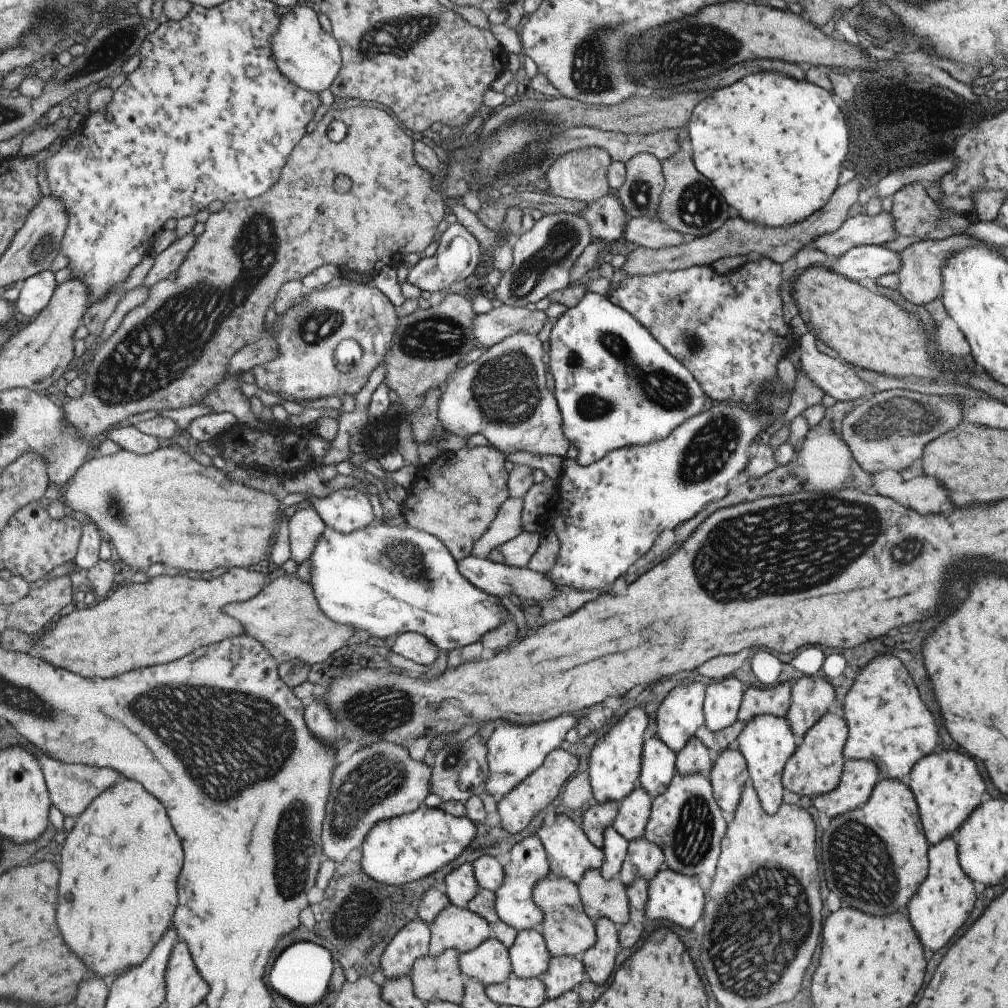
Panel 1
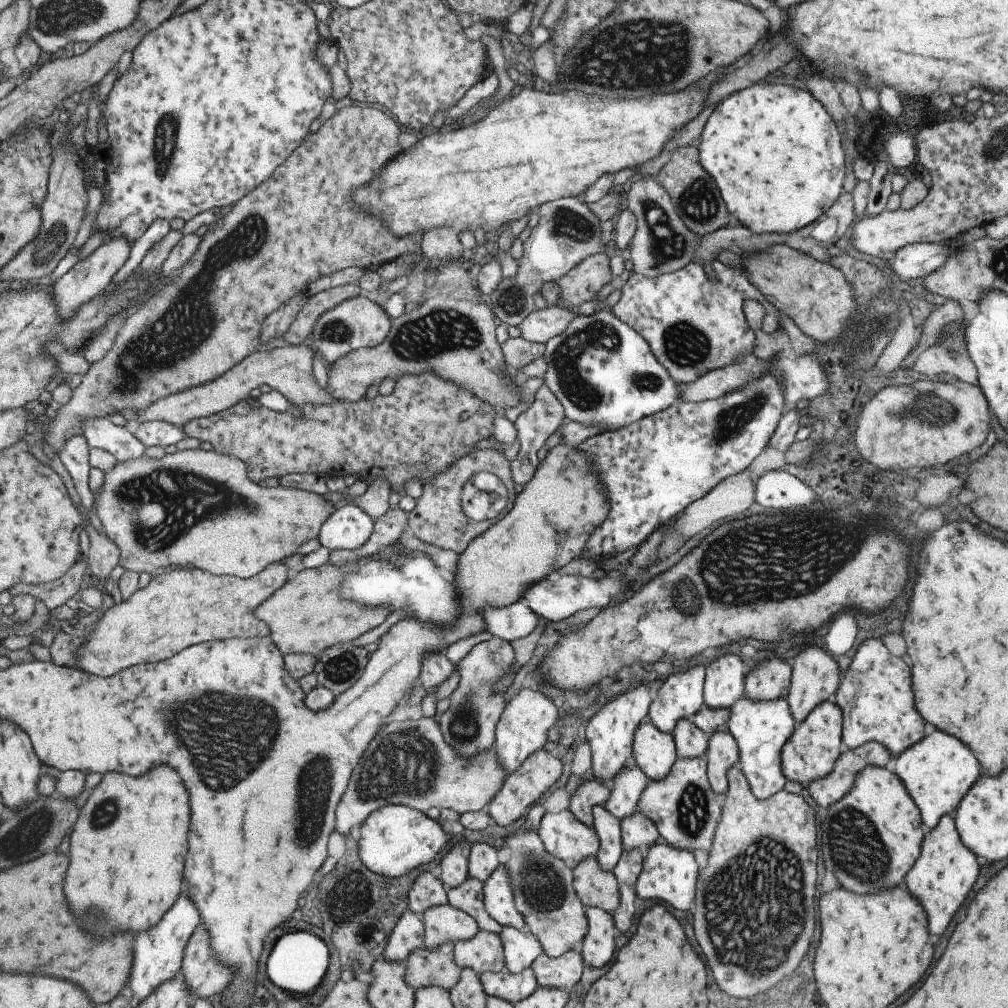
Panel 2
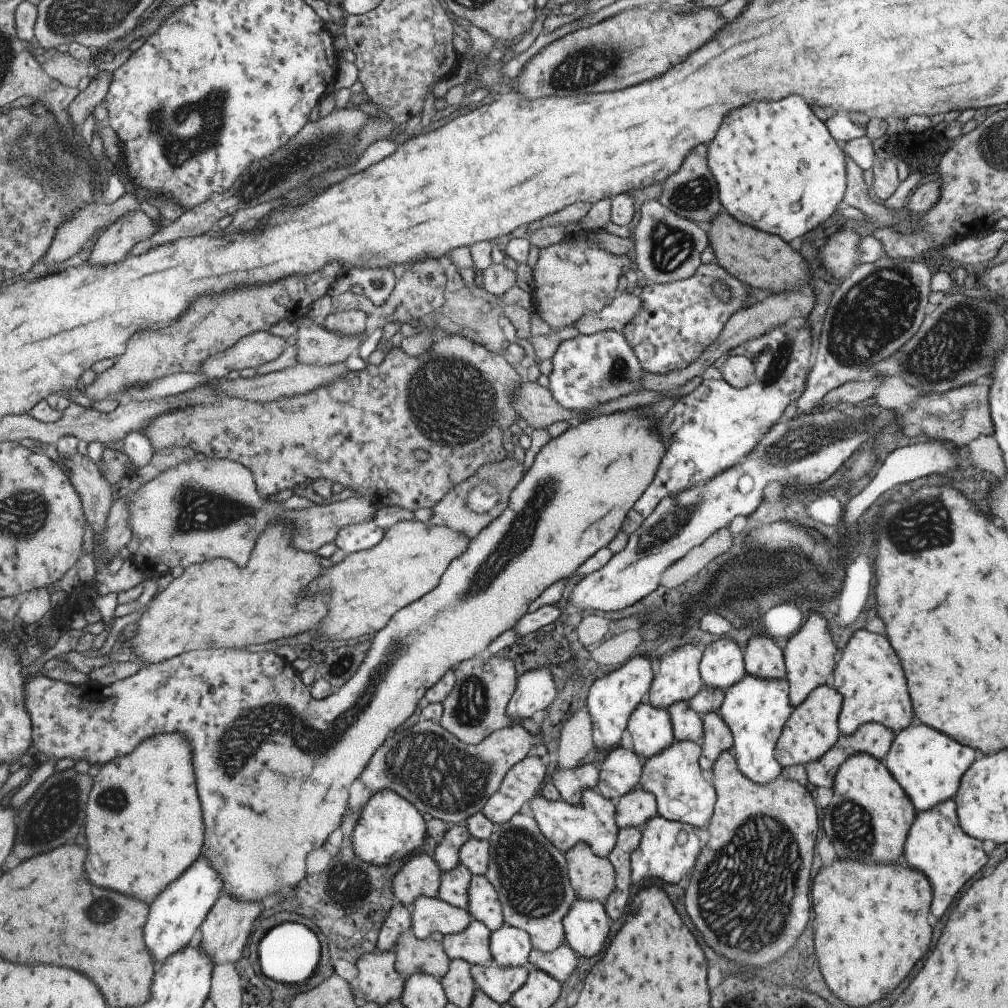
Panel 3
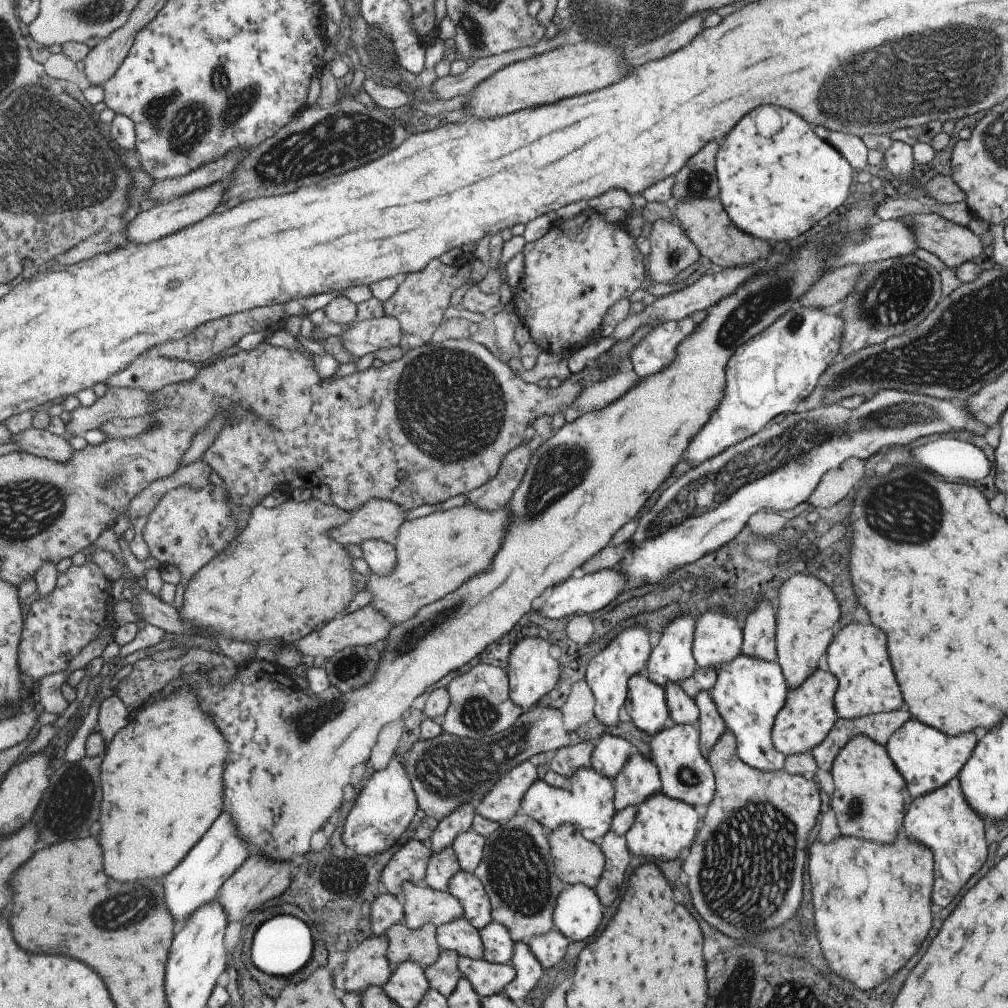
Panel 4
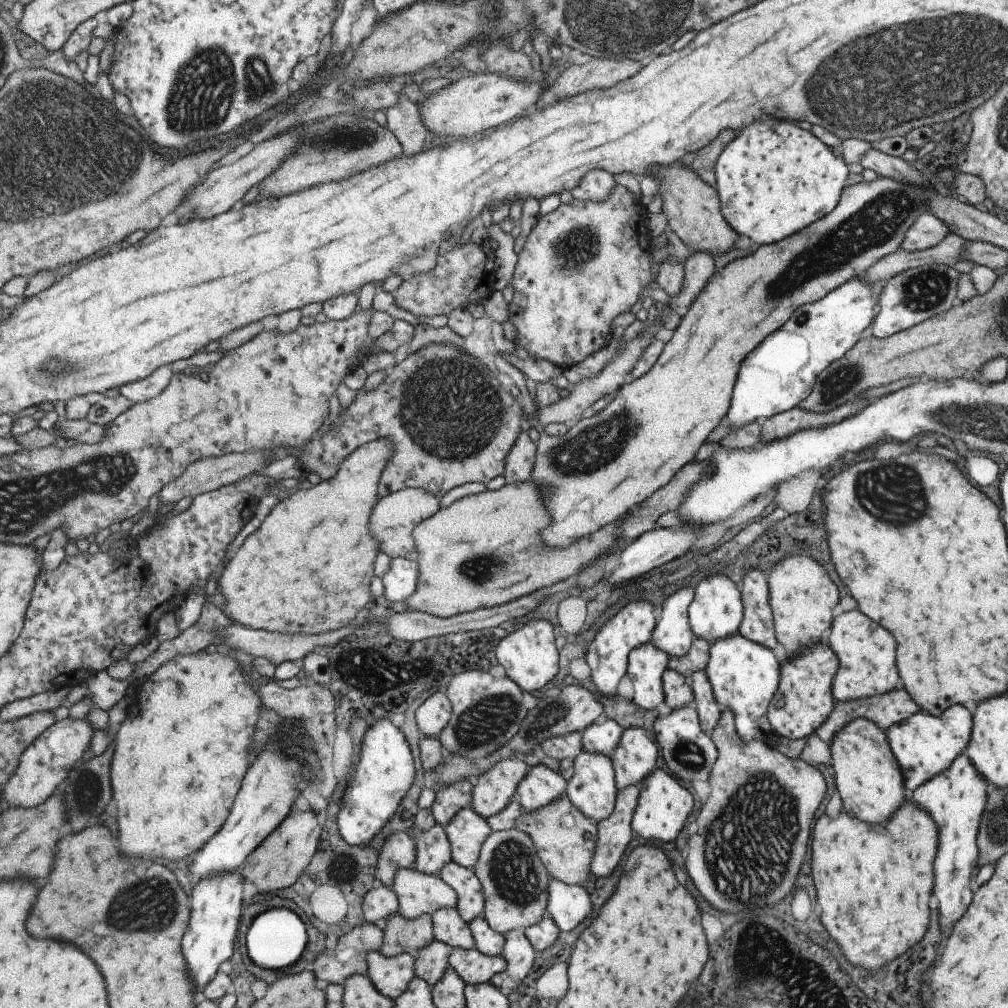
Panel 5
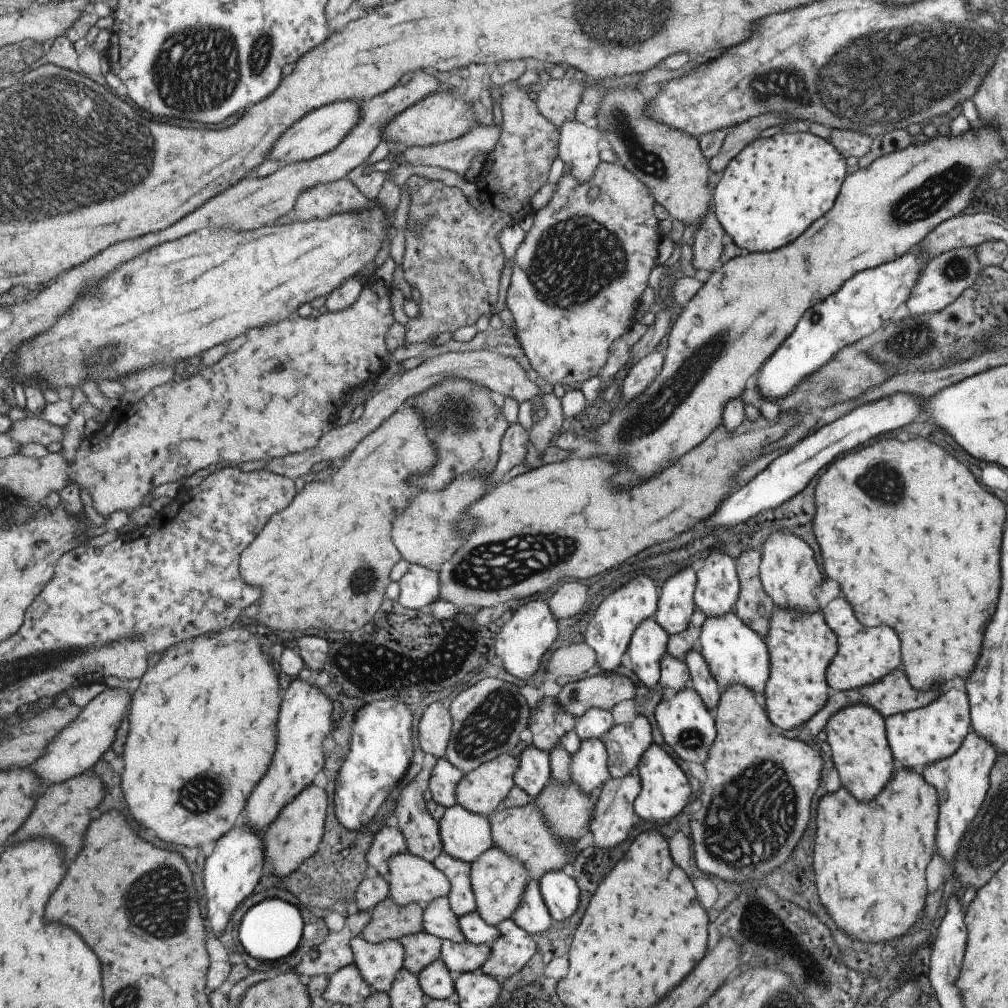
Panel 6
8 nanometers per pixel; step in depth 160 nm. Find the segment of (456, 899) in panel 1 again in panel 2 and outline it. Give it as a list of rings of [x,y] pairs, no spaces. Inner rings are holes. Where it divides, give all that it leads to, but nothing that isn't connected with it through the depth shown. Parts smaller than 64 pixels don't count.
[[[465,839],[451,846],[439,862],[439,880],[445,888],[461,884],[467,874],[467,859],[470,845]]]

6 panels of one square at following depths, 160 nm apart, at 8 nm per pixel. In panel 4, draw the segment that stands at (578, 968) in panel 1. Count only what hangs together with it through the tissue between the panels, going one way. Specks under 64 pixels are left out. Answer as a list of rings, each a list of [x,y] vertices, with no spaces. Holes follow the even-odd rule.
[[[555,928],[542,935],[533,935],[526,942],[530,953],[537,959],[543,969],[554,967],[564,958],[569,940]]]

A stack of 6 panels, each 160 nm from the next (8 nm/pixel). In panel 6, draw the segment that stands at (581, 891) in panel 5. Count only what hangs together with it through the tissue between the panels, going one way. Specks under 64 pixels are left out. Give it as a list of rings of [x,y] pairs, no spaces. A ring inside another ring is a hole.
[[[563,870],[547,871],[537,881],[541,898],[553,921],[562,921],[575,912],[579,891],[576,882]]]

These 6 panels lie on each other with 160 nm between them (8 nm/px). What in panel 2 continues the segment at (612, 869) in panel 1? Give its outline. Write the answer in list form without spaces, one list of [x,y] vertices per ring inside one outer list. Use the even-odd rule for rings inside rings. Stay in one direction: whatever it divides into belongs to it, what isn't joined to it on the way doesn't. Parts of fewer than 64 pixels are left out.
[[[603,805],[592,806],[591,812],[591,826],[596,831],[598,838],[596,861],[601,870],[611,871],[622,851],[620,820],[614,817]]]

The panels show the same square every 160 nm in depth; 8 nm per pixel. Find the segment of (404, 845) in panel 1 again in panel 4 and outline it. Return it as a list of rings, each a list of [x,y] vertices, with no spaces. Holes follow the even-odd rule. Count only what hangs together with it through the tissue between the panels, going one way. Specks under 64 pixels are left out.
[[[396,753],[385,768],[373,771],[357,793],[352,809],[344,816],[341,829],[343,844],[358,855],[369,856],[389,848],[397,842],[409,824],[414,824],[416,796],[406,775],[401,756]]]

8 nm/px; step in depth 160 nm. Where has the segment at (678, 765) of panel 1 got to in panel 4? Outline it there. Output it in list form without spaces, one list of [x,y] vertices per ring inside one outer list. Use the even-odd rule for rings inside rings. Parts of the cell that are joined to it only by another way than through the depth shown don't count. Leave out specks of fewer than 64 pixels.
[[[665,683],[663,687],[669,722],[684,725],[695,724],[698,717],[695,701],[687,696],[677,683]]]

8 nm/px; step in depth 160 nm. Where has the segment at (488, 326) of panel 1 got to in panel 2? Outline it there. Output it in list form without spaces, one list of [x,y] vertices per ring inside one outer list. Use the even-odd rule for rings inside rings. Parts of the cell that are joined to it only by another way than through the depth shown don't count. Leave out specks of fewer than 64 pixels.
[[[555,305],[531,311],[517,326],[521,333],[519,340],[545,344],[550,338],[561,334],[568,322],[577,316],[581,315]]]

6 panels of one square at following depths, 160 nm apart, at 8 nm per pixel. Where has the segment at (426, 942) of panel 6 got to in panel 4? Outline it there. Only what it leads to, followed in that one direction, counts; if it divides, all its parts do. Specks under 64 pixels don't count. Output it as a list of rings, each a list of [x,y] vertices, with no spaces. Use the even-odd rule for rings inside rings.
[[[442,950],[433,964],[422,970],[429,988],[435,989],[441,996],[449,996],[456,987],[457,980],[462,976],[456,965],[457,957],[458,954],[452,950]]]

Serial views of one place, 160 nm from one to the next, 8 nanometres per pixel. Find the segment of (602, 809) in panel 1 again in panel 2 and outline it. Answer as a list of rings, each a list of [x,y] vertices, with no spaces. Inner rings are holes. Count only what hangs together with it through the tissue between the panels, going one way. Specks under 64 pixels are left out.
[[[595,778],[585,779],[568,798],[568,809],[579,822],[591,826],[591,807],[605,804],[609,791],[608,784]]]

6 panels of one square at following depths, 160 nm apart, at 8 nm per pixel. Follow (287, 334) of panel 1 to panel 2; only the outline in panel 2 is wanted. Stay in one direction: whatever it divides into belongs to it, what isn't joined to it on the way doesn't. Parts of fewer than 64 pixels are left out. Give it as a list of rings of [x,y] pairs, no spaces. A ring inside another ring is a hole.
[[[359,295],[319,316],[309,336],[322,354],[324,365],[329,368],[351,351],[377,346],[387,336],[390,320],[377,302],[370,302]]]

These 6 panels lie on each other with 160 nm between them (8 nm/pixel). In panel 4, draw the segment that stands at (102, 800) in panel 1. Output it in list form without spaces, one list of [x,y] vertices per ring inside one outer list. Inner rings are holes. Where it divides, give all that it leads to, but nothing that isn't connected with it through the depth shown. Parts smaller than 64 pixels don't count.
[[[187,685],[179,687],[171,696],[152,700],[131,715],[129,724],[113,737],[102,762],[105,800],[101,814],[101,844],[105,848],[105,870],[109,876],[119,882],[161,878],[183,862],[221,812],[225,744],[227,740],[213,720],[199,710],[197,696],[191,694]]]

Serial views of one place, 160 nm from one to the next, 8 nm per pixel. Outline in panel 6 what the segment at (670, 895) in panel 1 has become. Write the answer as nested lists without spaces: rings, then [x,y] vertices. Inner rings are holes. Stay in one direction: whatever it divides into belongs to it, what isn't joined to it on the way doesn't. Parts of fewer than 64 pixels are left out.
[[[652,742],[648,746],[637,763],[635,773],[640,778],[640,791],[633,801],[632,809],[641,820],[664,824],[681,812],[691,792],[689,781],[679,764],[675,763],[675,760],[659,745]]]

